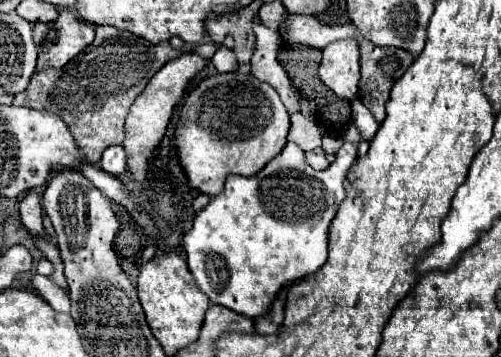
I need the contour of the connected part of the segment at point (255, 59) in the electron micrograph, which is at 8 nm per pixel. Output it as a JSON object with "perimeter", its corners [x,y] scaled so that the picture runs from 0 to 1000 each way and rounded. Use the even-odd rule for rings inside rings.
{"perimeter":[[[513,59],[505,64],[505,87],[509,143],[501,160],[501,204],[555,258],[577,317],[597,314],[597,261],[553,162],[561,132],[557,92]]]}

